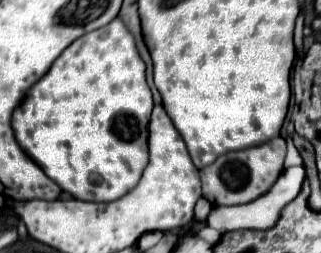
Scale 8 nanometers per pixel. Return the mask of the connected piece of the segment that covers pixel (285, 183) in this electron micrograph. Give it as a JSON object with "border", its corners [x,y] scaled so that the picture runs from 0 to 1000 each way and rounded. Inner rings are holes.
{"border":[[[910,656],[888,668],[860,723],[826,763],[813,771],[807,787],[769,802],[769,810],[738,810],[738,818],[664,818],[645,787],[626,779],[604,822],[604,866],[611,874],[636,874],[645,862],[645,889],[688,913],[688,921],[707,921],[707,913],[751,913],[751,905],[782,905],[782,913],[838,913],[863,889],[869,858],[875,858],[875,834],[882,818],[928,771],[941,727],[950,711],[950,664],[947,656]]]}

